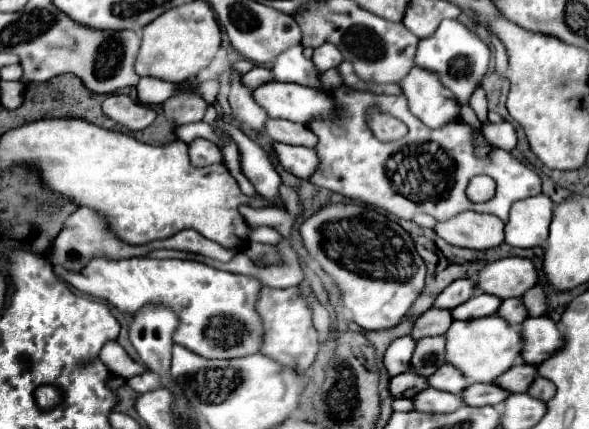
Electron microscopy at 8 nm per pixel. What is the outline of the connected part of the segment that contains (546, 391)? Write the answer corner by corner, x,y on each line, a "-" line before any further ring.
535,377
533,379
533,383
529,385
529,389
527,389
527,393
531,395
531,397
537,397
537,399
541,399
541,401
551,401
553,397
555,397
555,393
557,393
557,387
555,387
555,383
553,381
549,381
549,379
545,379
545,377

